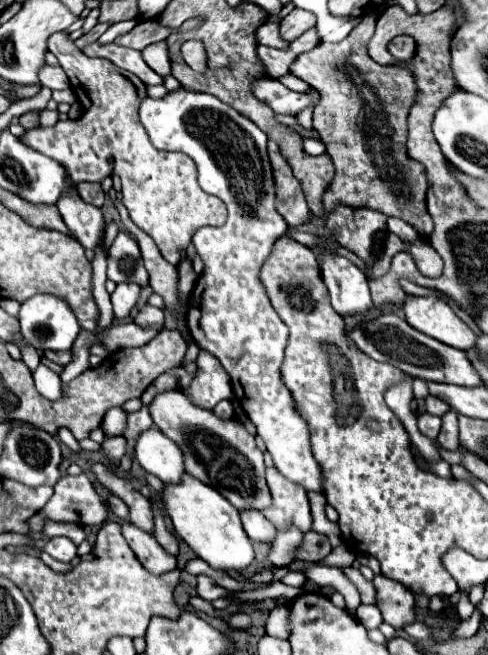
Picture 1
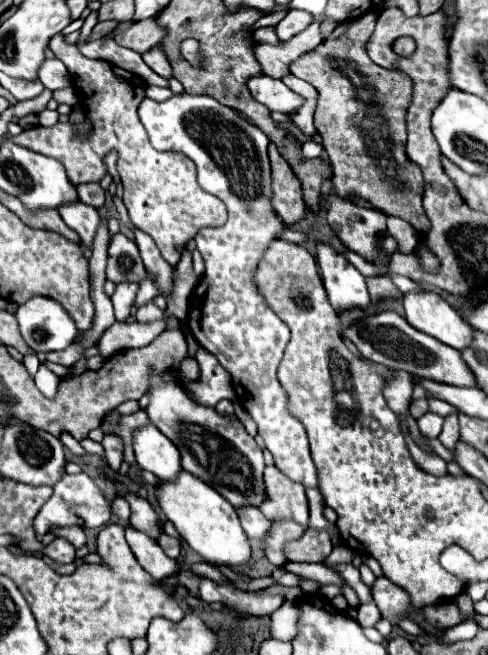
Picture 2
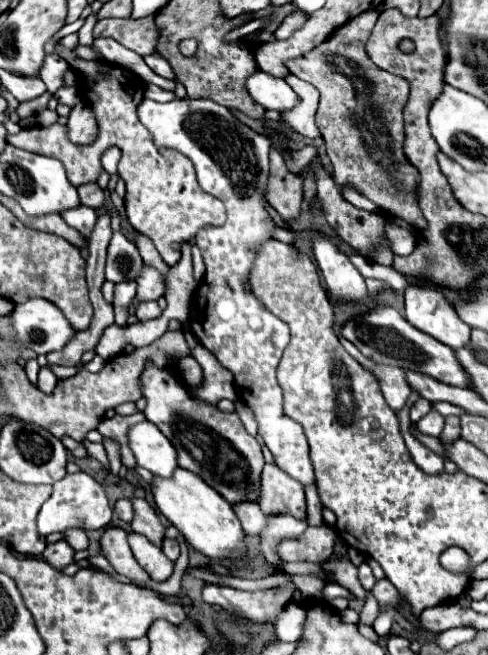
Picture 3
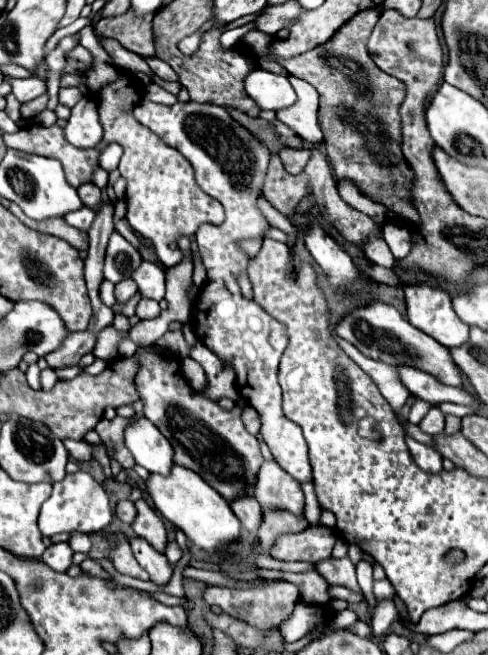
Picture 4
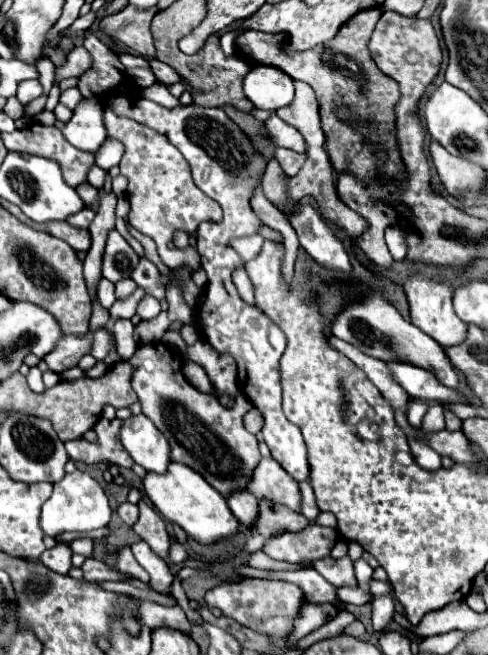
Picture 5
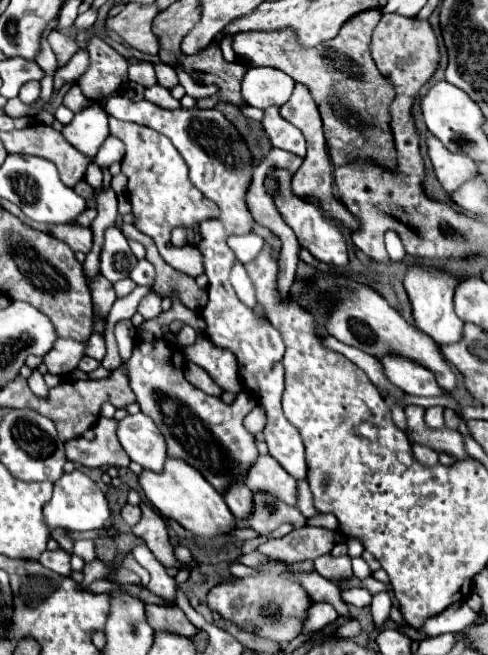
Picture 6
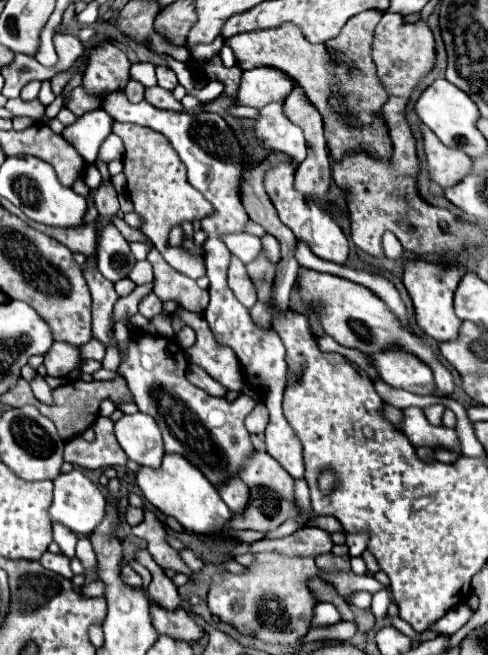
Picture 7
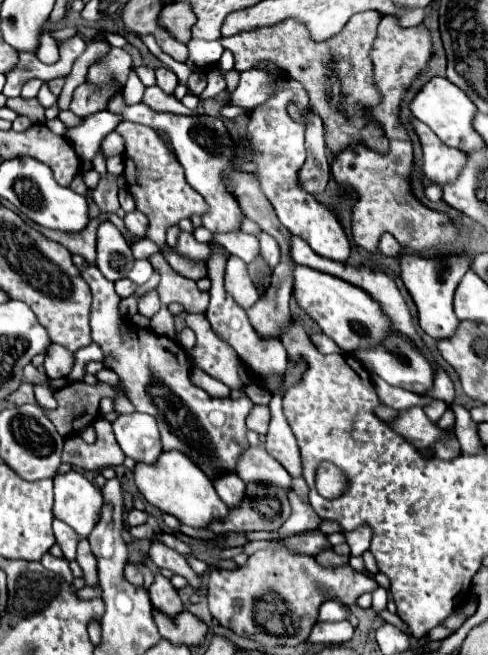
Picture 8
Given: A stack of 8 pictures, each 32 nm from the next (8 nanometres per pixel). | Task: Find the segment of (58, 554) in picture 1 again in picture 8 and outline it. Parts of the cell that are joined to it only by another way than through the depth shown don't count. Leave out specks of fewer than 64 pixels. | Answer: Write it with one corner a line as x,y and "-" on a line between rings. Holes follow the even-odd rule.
50,552
48,554
44,554
42,556
42,560
40,560
40,564
44,566
44,568
48,568
48,570
52,570
52,572
56,572
56,574
60,574
64,580
68,580
68,582
72,582
72,570
70,570
70,566
68,566
68,560
66,558
56,558
56,556
52,556

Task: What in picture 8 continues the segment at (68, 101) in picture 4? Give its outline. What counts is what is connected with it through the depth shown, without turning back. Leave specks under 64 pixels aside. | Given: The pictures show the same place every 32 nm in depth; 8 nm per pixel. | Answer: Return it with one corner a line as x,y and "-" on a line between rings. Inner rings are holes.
82,84
74,90
74,96
72,96
72,102
70,102
70,110
84,118
88,114
94,114
94,112
100,112
106,108
108,104
108,98
112,94
118,94
120,92
120,86
106,86
106,88
92,88
90,84

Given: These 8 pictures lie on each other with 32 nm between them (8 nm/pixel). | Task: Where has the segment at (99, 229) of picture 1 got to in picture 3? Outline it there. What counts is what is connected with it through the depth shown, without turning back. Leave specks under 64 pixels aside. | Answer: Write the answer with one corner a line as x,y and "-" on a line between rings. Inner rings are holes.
80,204
76,208
68,208
68,212
62,212
60,216
64,218
64,222
68,226
76,228
84,236
84,240
88,242
88,234
92,234
92,228
96,226
96,220
98,220
98,214
94,208

